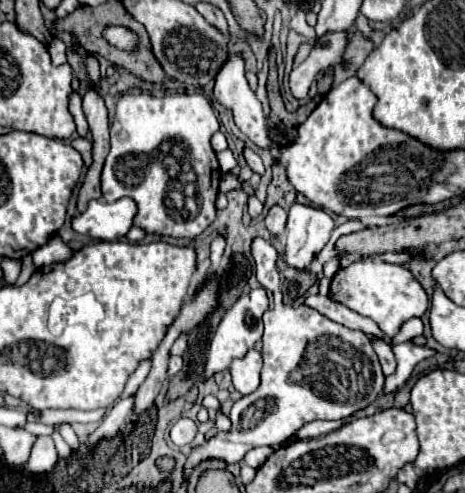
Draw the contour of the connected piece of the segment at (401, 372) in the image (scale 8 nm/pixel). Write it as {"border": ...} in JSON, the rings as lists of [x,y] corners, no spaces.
{"border":[[[399,343],[393,347],[393,351],[397,357],[397,371],[385,379],[385,393],[403,387],[405,381],[411,377],[415,365],[437,353],[435,349],[429,349],[425,345],[413,345],[413,343]]]}

